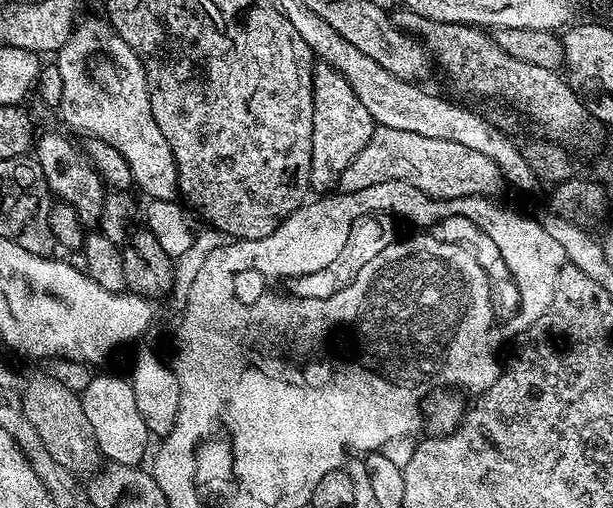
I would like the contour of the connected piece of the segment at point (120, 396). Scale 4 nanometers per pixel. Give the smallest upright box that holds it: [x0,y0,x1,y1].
[80,374,152,466]

